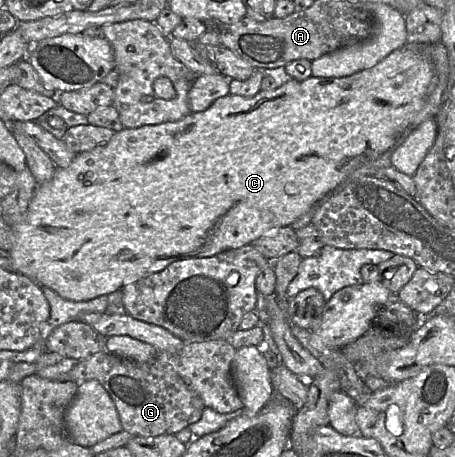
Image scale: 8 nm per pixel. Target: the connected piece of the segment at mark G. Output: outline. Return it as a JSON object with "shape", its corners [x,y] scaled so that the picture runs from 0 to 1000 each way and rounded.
{"shape":[[[237,770],[211,772],[176,790],[141,832],[171,842],[213,832],[248,873],[270,939],[292,956],[352,954],[396,945],[440,919],[446,875],[374,801],[341,786],[303,792]]]}

